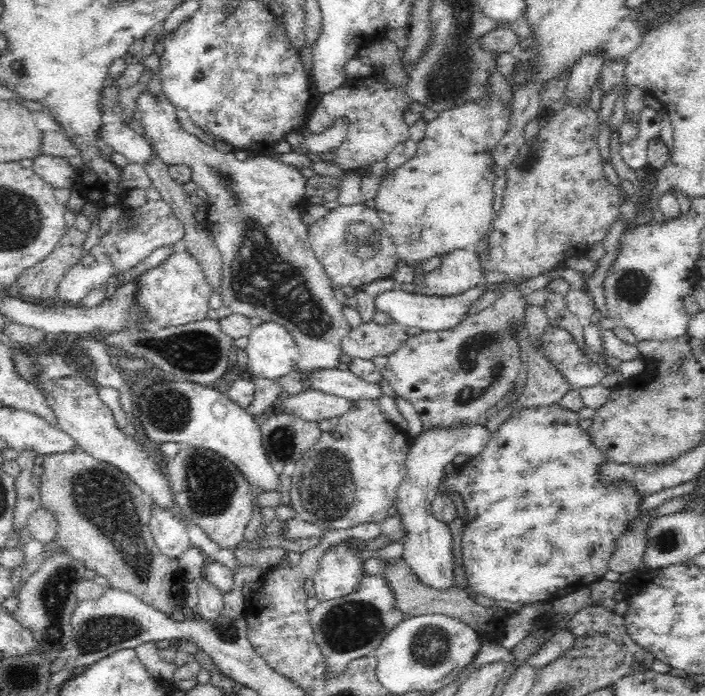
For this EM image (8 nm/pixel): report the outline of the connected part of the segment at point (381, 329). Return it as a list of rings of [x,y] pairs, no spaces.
[[[363,322],[341,340],[341,351],[350,358],[373,360],[376,356],[390,356],[409,337],[399,323]]]

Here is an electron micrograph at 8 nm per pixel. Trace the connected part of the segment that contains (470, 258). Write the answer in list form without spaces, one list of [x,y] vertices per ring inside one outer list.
[[[456,248],[442,255],[442,262],[425,274],[420,294],[428,296],[456,296],[482,282],[483,273],[478,253]]]

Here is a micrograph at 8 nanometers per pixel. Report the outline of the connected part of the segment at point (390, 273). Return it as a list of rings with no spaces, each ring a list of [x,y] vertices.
[[[364,202],[339,205],[308,228],[311,247],[334,287],[352,286],[356,289],[378,278],[393,277],[398,270],[397,246],[385,231],[376,210]]]

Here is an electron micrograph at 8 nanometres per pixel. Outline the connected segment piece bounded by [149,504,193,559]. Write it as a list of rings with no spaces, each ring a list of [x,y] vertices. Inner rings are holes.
[[[153,504],[149,527],[162,554],[169,558],[177,559],[184,550],[193,546],[188,539],[185,523],[180,522],[168,509],[158,508]]]

